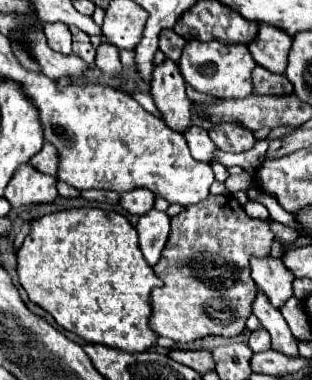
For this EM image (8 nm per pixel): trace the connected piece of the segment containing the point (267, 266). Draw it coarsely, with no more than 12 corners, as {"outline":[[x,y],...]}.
{"outline":[[251,257],[251,277],[277,309],[295,277],[277,257]]}

